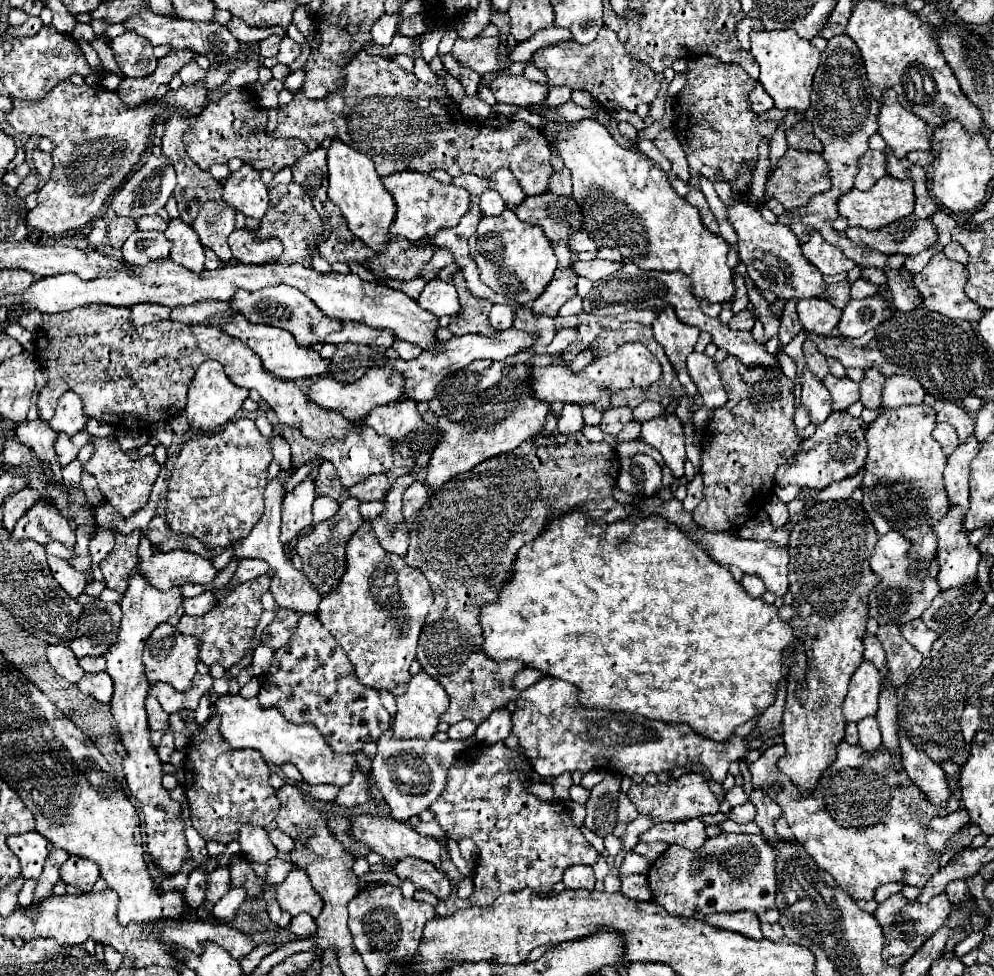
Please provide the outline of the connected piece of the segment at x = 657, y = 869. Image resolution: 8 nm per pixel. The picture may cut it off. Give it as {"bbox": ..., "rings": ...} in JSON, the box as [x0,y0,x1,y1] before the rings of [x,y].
{"bbox":[648,833,780,923],"rings":[[[722,833],[712,837],[698,851],[688,851],[678,845],[670,845],[650,867],[648,885],[652,901],[662,905],[670,915],[684,915],[690,919],[704,919],[708,913],[736,913],[754,911],[760,923],[776,923],[780,913],[774,903],[776,895],[776,873],[774,873],[774,851],[758,835],[746,833]]]}

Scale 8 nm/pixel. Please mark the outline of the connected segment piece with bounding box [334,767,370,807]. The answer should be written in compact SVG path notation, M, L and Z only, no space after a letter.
M360 767L354 769L352 781L344 787L340 787L340 793L334 799L334 805L340 807L352 807L352 805L362 805L368 801L368 787L366 787L366 777L368 773L362 773Z

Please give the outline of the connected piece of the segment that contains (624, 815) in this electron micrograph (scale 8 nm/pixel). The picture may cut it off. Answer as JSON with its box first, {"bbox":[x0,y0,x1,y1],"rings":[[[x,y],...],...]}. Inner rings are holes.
{"bbox":[618,793,638,823],"rings":[[[626,793],[618,795],[618,823],[630,823],[638,817],[636,807],[632,805],[632,801],[628,799]]]}

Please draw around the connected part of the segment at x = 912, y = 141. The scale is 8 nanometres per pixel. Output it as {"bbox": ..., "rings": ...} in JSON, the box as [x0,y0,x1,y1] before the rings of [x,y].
{"bbox":[878,103,932,159],"rings":[[[884,103],[878,115],[878,133],[892,147],[898,159],[904,159],[910,151],[930,151],[932,141],[928,139],[928,125],[914,113],[908,113],[900,103]]]}

